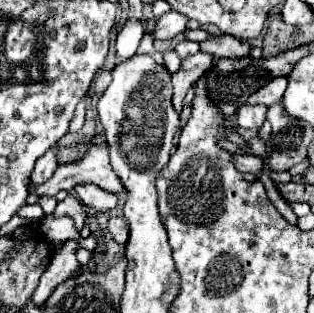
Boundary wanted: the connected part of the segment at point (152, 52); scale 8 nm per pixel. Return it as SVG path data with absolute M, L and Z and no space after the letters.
M146 32L140 42L137 50L138 54L149 54L158 64L164 66L164 59L162 53L159 53L154 48L154 39L150 33Z

